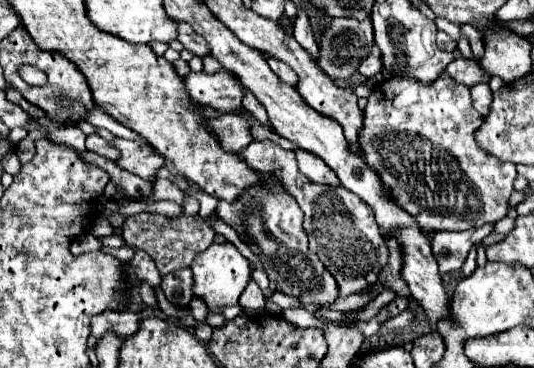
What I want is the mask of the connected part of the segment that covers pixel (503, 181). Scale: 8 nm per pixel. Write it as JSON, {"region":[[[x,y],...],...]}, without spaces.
{"region":[[[444,72],[436,82],[432,82],[432,86],[422,86],[411,76],[393,76],[372,90],[368,106],[364,108],[364,126],[358,132],[358,144],[368,166],[392,192],[394,202],[402,210],[410,212],[424,232],[468,230],[506,216],[516,178],[516,164],[496,160],[478,148],[474,142],[474,130],[480,124],[482,118],[472,106],[470,88],[452,84]]]}

